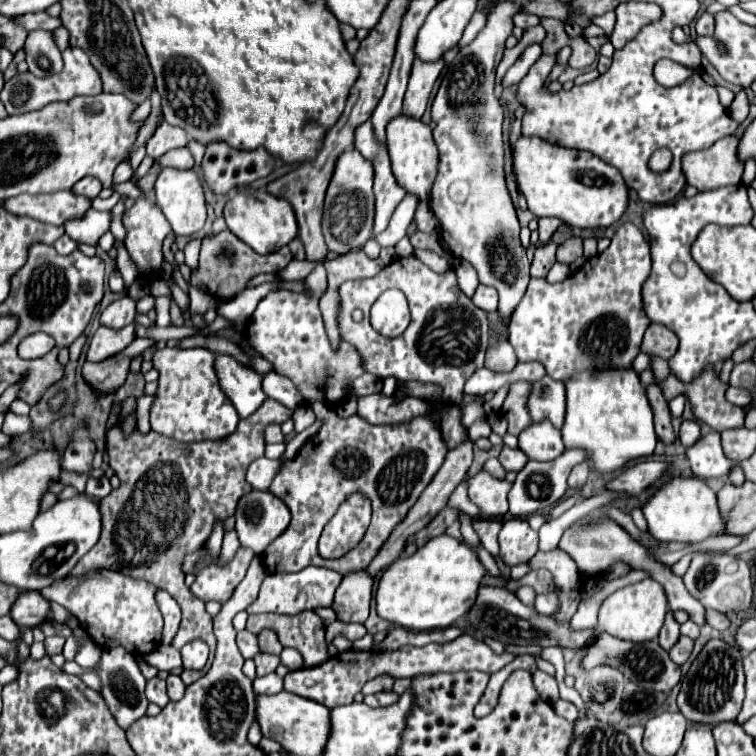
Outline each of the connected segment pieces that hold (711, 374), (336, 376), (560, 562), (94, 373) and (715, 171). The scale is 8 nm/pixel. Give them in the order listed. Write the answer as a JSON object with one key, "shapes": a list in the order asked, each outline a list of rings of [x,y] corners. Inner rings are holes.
{"shapes":[[[[713,368],[703,370],[703,374],[683,384],[675,376],[669,376],[665,382],[659,382],[663,388],[663,394],[667,400],[671,400],[677,394],[685,394],[691,402],[693,414],[699,422],[709,424],[713,430],[723,432],[727,428],[741,428],[745,412],[739,406],[733,406],[725,400],[727,384],[723,384]]],[[[317,266],[303,282],[305,292],[269,292],[253,312],[243,336],[257,354],[273,364],[279,374],[293,380],[307,402],[311,402],[311,390],[321,390],[329,406],[339,406],[349,396],[349,384],[365,374],[363,360],[353,344],[341,340],[339,348],[333,348],[329,342],[319,310],[319,298],[327,288],[325,268]]],[[[555,548],[551,552],[539,550],[529,560],[529,568],[537,568],[537,564],[541,564],[541,568],[551,570],[551,574],[555,578],[555,592],[559,596],[559,608],[551,614],[551,618],[557,622],[569,622],[573,618],[573,614],[577,612],[577,606],[581,600],[581,596],[579,596],[581,574],[579,574],[577,566],[573,564],[573,560],[567,552],[561,552],[561,548]]],[[[135,338],[129,348],[125,348],[123,352],[119,352],[115,356],[109,356],[107,360],[85,362],[83,364],[85,380],[101,394],[117,390],[129,374],[131,358],[139,356],[145,348],[149,348],[149,344],[153,344],[151,338]]],[[[725,136],[711,148],[687,152],[683,156],[687,184],[695,186],[699,192],[741,184],[743,164],[735,156],[737,144],[739,140],[735,136]]]]}

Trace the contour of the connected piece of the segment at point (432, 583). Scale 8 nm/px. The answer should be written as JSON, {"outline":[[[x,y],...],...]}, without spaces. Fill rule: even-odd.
{"outline":[[[435,536],[413,556],[397,558],[381,574],[375,592],[377,614],[407,630],[447,628],[467,614],[479,584],[483,584],[485,572],[487,570],[467,544],[451,536]]]}

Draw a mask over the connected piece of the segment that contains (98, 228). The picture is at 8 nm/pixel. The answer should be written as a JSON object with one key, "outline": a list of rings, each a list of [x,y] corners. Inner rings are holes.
{"outline":[[[89,208],[83,218],[65,222],[65,232],[77,244],[97,246],[97,240],[109,230],[109,226],[111,226],[111,212],[97,212],[93,208]]]}

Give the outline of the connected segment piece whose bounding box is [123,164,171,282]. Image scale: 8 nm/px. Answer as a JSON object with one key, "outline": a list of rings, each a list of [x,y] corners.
{"outline":[[[155,164],[147,176],[143,176],[139,180],[139,188],[143,192],[143,196],[139,200],[135,200],[135,206],[131,210],[125,210],[123,214],[123,224],[127,228],[127,238],[125,238],[125,248],[129,252],[129,256],[133,258],[133,262],[139,266],[139,270],[143,272],[143,276],[151,282],[157,278],[159,274],[159,264],[163,262],[163,252],[161,252],[161,246],[163,246],[163,240],[165,236],[171,232],[169,228],[169,222],[165,220],[163,212],[157,208],[155,204],[155,196],[153,196],[153,182],[159,174],[159,166]]]}

